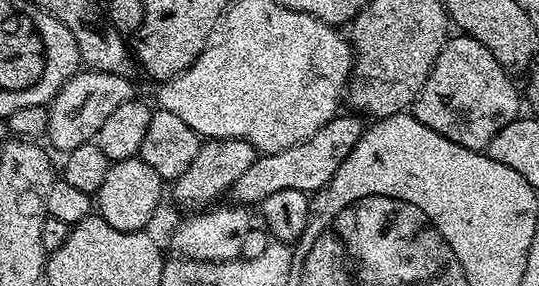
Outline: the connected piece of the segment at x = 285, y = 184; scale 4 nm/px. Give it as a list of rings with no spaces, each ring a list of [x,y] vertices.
[[[344,111],[332,117],[310,139],[298,143],[294,147],[286,147],[286,151],[265,153],[257,156],[254,164],[234,183],[230,197],[237,206],[259,207],[270,195],[278,191],[302,191],[309,195],[323,190],[332,182],[332,177],[342,167],[346,155],[354,151],[358,139],[362,139],[366,121],[363,116],[352,111]]]

